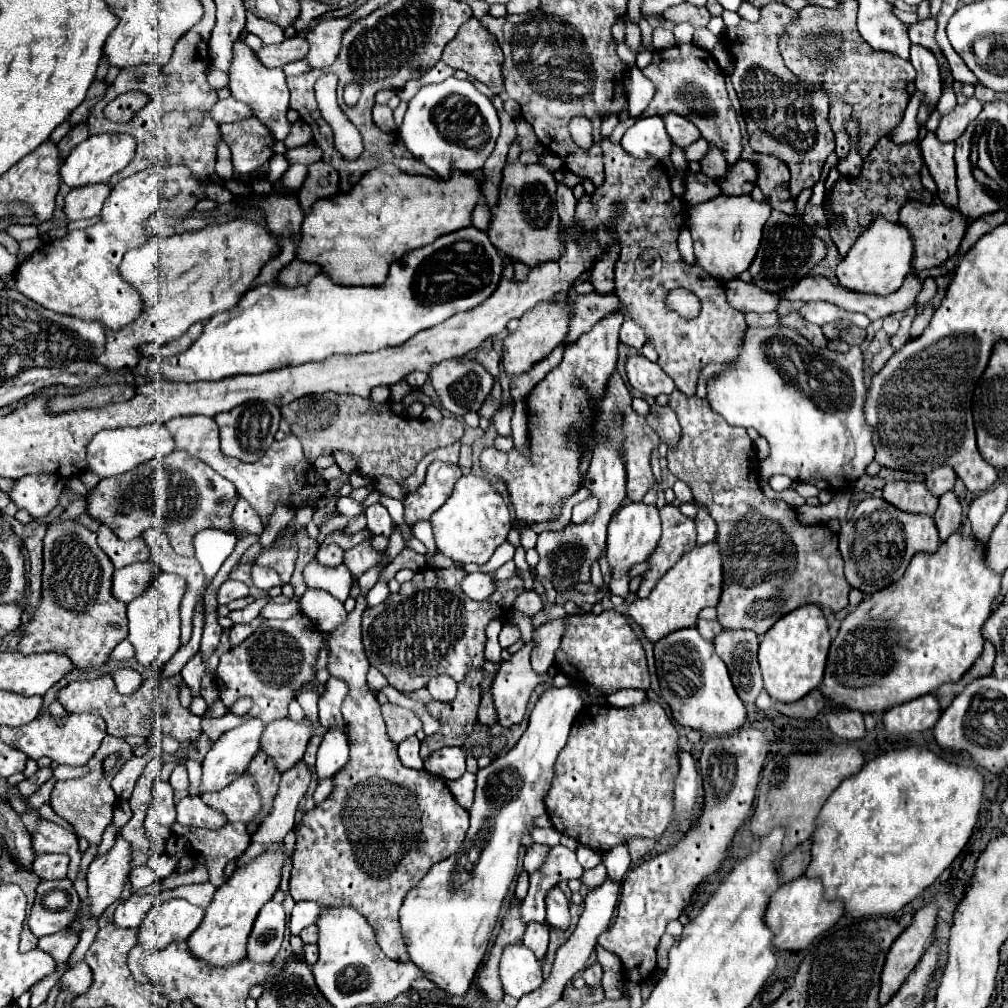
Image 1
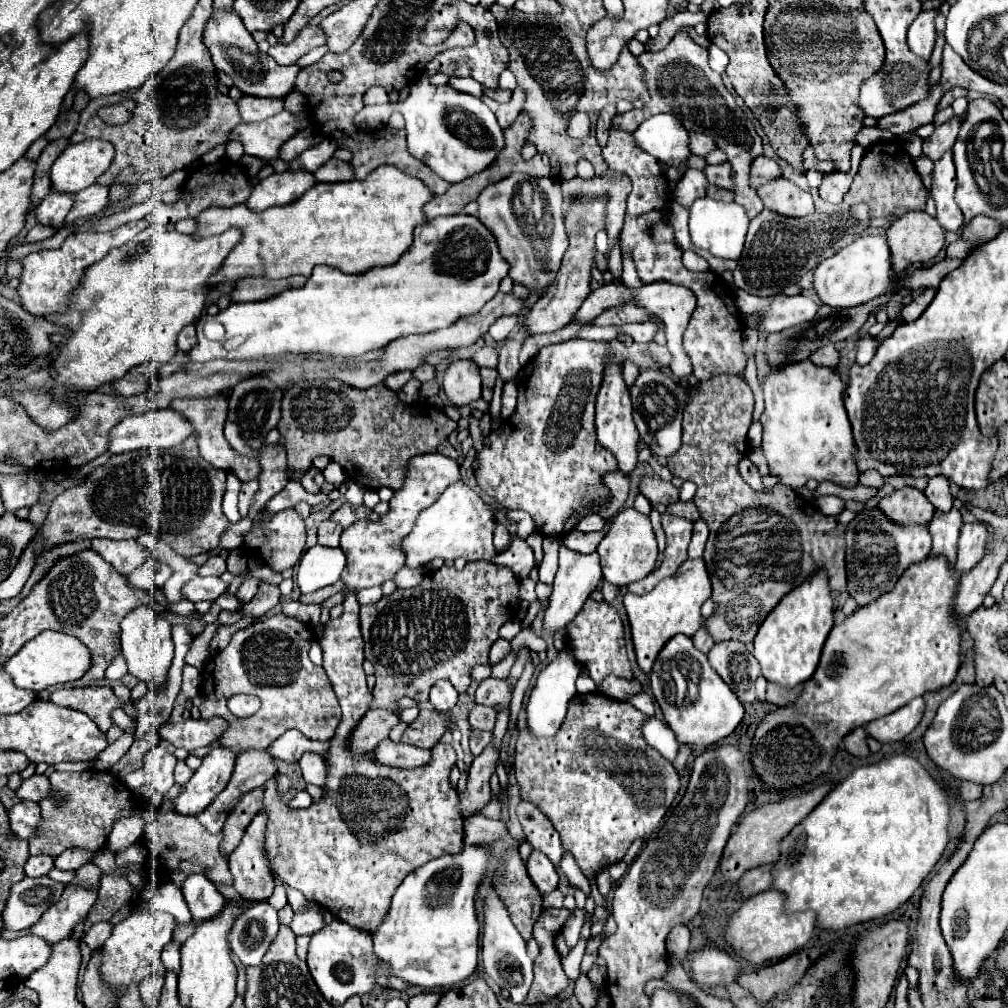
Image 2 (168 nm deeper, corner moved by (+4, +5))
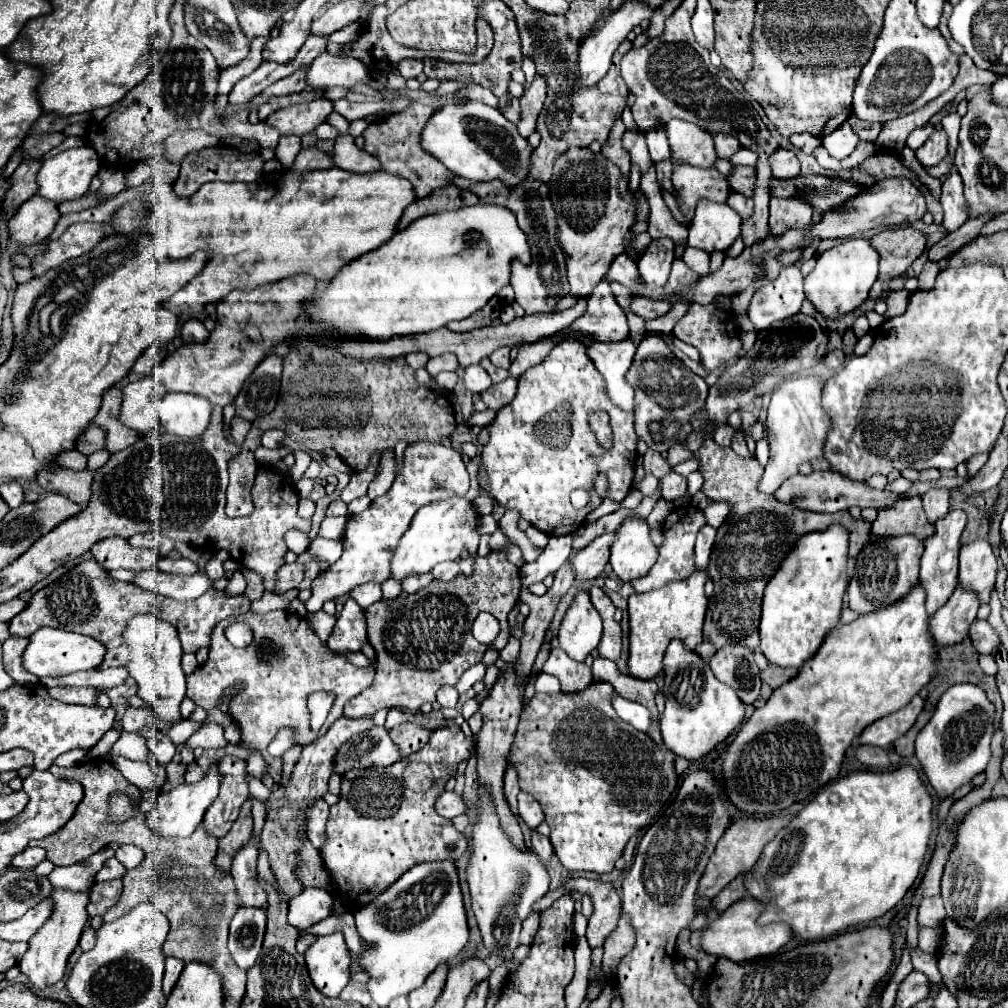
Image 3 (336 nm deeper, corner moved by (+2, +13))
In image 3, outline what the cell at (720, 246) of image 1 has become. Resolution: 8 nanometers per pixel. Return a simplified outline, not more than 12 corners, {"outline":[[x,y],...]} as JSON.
{"outline":[[699,200],[687,244],[727,250],[741,216],[727,204]]}

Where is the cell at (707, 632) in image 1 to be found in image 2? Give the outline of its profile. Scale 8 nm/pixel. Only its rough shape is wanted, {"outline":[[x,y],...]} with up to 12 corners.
{"outline":[[705,628],[693,636],[697,650],[707,654],[715,642]]}

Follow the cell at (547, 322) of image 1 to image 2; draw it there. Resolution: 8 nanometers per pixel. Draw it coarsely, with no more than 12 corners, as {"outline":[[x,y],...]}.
{"outline":[[605,198],[565,202],[569,250],[525,324],[561,330],[589,296]]}

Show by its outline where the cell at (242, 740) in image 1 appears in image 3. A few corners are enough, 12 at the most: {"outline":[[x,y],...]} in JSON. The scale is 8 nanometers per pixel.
{"outline":[[219,762],[199,782],[157,796],[147,816],[161,836],[191,836],[221,786]]}

